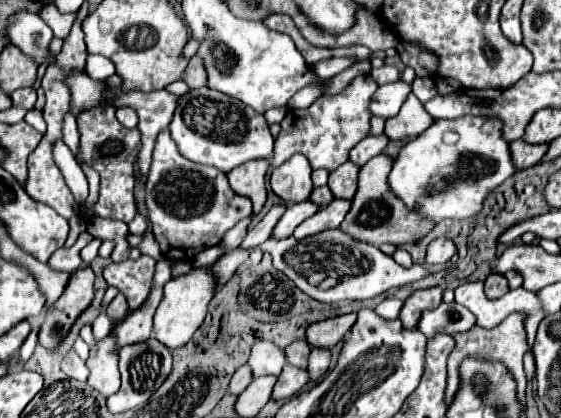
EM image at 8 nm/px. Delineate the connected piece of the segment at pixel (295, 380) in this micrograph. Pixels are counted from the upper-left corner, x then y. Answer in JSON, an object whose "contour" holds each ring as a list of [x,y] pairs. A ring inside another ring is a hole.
{"contour":[[[285,365],[281,375],[277,377],[277,383],[273,387],[271,399],[289,399],[293,395],[297,395],[305,385],[309,383],[307,371],[305,369],[297,369],[293,365]]]}

